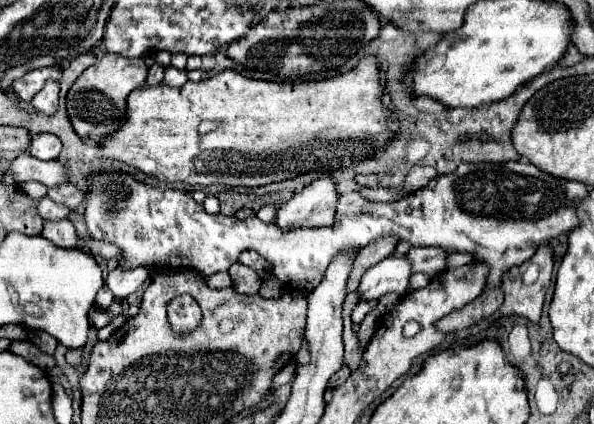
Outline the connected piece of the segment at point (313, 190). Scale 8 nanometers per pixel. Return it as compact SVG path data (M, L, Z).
M320 178L308 184L302 192L294 194L278 208L276 224L290 228L324 228L334 224L336 212L336 186L330 178Z

